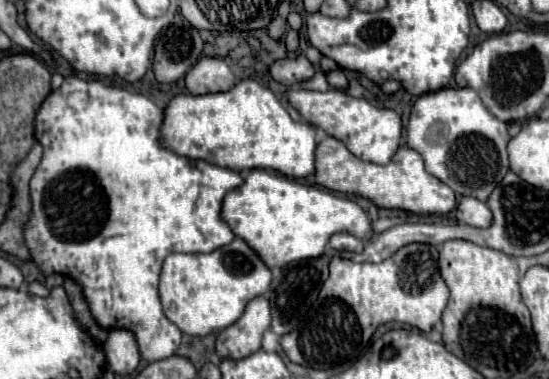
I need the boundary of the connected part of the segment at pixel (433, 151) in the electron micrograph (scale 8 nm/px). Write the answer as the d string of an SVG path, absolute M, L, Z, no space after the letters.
M441 89L421 95L409 115L407 145L425 159L425 169L455 193L487 199L509 171L507 125L493 119L479 95L469 89Z

